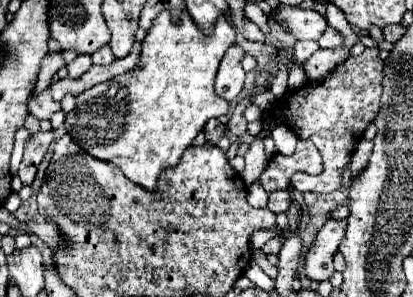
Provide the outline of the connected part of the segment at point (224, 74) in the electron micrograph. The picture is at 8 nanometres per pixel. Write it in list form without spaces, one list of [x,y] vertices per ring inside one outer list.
[[[233,44],[221,64],[219,64],[219,72],[217,72],[217,80],[215,80],[215,92],[225,98],[225,100],[235,100],[239,96],[239,92],[243,90],[243,82],[245,82],[245,70],[241,66],[245,52],[241,46]]]

